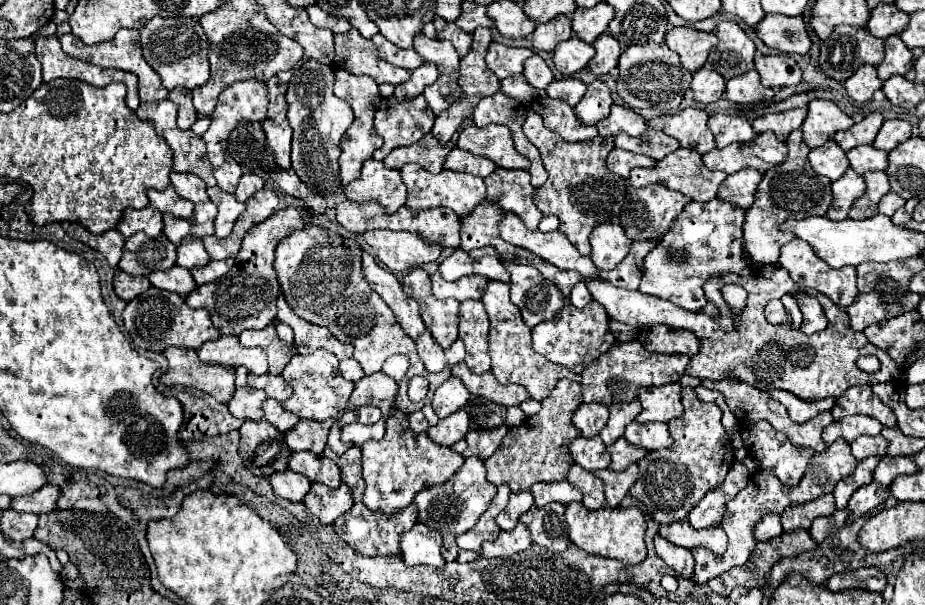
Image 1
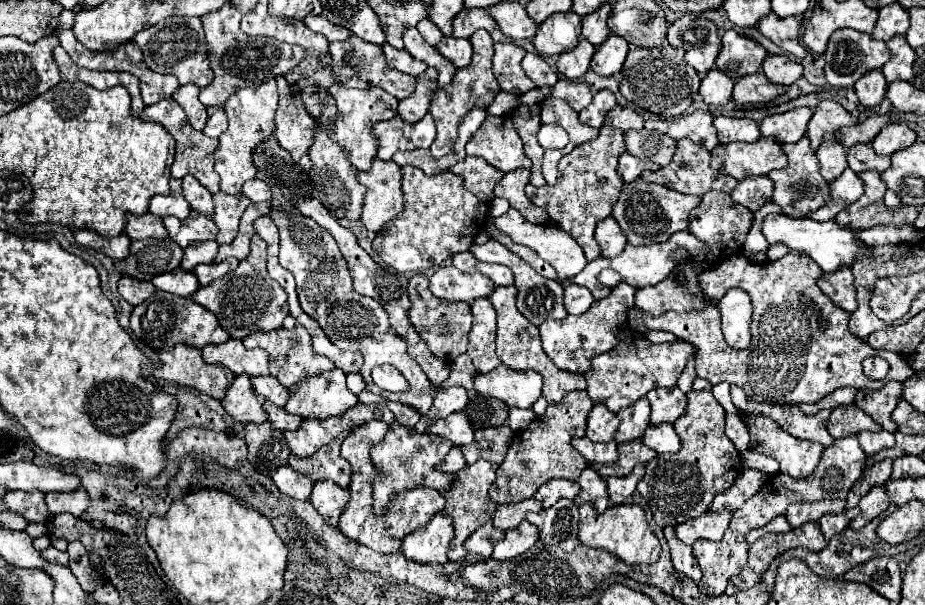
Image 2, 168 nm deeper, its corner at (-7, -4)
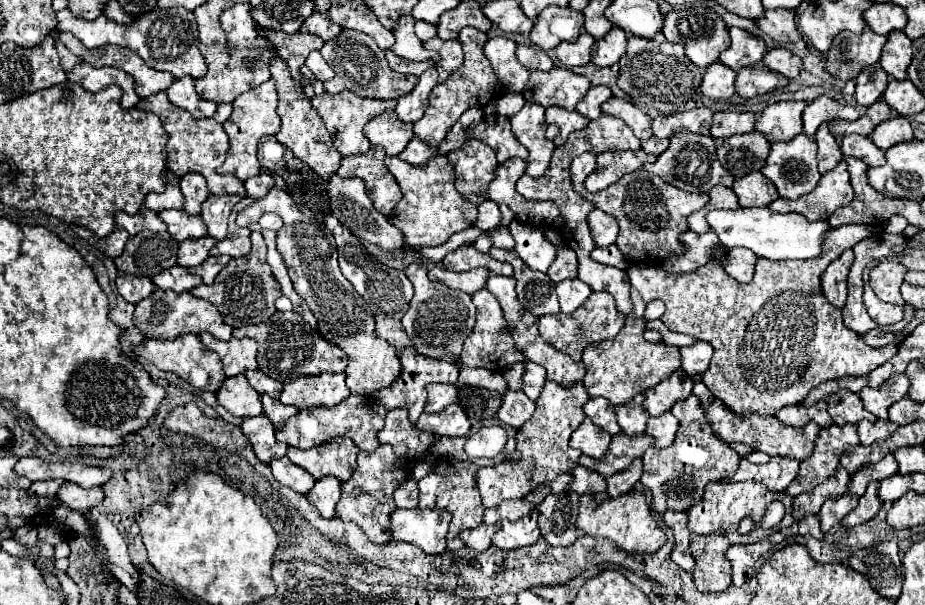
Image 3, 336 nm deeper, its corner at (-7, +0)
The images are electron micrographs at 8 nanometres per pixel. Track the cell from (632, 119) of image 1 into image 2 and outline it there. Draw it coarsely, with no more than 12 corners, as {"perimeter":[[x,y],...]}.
{"perimeter":[[617,105],[605,125],[621,131],[643,129],[643,117],[631,107]]}

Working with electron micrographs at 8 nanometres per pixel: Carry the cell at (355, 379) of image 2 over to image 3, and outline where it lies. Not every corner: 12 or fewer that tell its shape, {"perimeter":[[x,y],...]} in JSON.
{"perimeter":[[295,311],[235,329],[281,383],[347,369],[347,355]]}

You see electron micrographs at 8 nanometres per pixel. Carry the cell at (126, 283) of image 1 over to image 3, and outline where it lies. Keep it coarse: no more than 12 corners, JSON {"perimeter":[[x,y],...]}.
{"perimeter":[[135,275],[115,279],[125,301],[139,303],[155,289],[151,279]]}

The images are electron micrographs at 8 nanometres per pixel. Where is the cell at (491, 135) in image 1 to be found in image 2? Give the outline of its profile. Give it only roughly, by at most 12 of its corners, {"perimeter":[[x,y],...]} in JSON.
{"perimeter":[[487,117],[465,149],[503,173],[531,169],[511,117]]}

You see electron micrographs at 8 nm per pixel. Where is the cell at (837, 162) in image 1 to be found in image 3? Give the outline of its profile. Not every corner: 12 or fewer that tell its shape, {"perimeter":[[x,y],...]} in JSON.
{"perimeter":[[823,123],[815,135],[819,173],[835,169],[843,153]]}

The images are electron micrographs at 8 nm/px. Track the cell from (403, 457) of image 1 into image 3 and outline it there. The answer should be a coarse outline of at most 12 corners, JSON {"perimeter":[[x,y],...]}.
{"perimeter":[[391,409],[379,443],[413,463],[429,453],[439,435],[419,431],[407,409]]}

